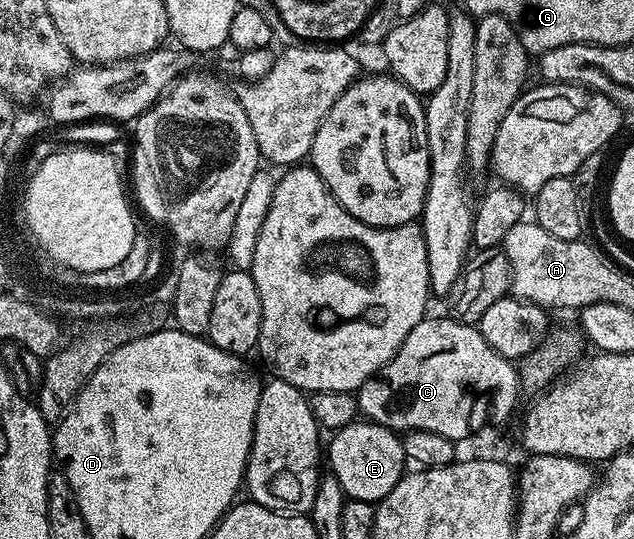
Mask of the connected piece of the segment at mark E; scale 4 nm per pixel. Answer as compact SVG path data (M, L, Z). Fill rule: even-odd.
M358 420L336 431L327 442L327 466L345 490L346 499L382 502L407 472L405 449L398 431L378 422Z

